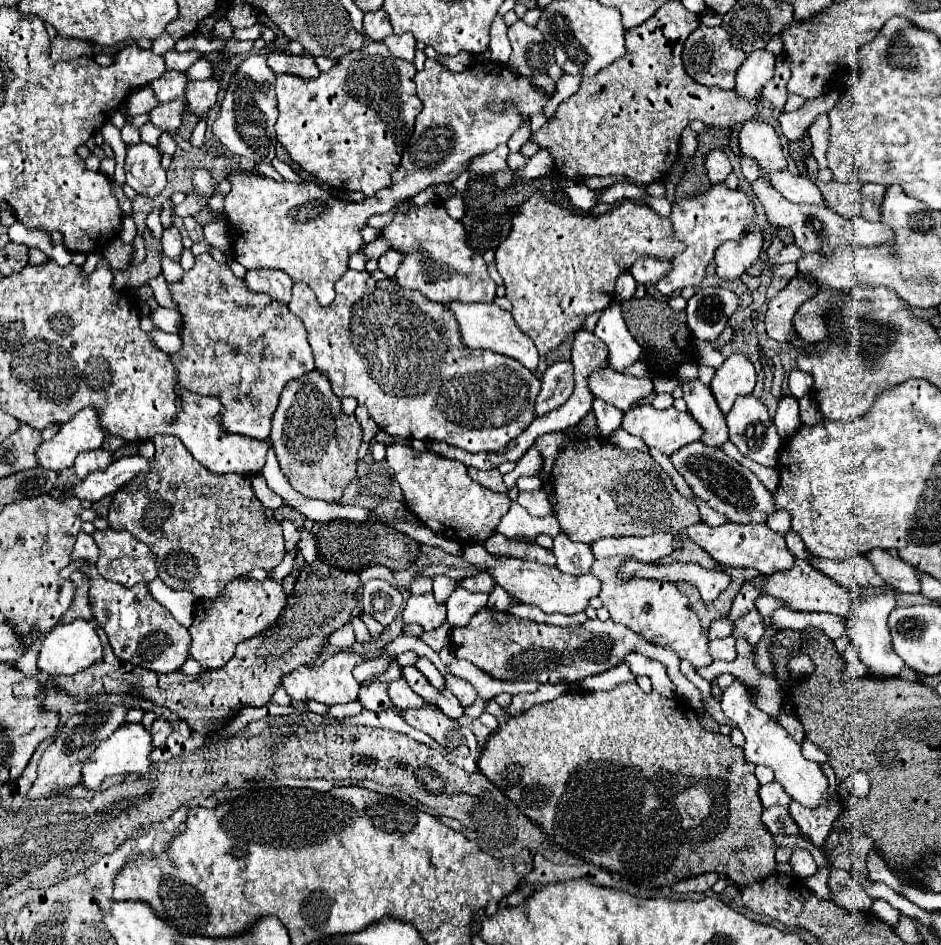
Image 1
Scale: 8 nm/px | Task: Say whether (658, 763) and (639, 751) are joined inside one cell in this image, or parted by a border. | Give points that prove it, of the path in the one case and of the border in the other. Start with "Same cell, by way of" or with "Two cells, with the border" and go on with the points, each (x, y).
Same cell, by way of (660, 755)

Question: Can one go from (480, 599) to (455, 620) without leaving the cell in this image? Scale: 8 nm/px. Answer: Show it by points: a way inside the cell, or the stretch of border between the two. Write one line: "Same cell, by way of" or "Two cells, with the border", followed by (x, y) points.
Same cell, by way of (467, 607)

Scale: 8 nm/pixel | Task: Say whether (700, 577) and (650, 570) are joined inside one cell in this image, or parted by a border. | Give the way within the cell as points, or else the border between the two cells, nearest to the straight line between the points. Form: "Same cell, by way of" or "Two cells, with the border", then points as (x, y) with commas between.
Same cell, by way of (675, 572)

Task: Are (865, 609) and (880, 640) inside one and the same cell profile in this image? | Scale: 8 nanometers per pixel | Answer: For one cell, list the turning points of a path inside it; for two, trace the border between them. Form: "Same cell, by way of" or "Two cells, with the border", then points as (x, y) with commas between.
Same cell, by way of (878, 624)

